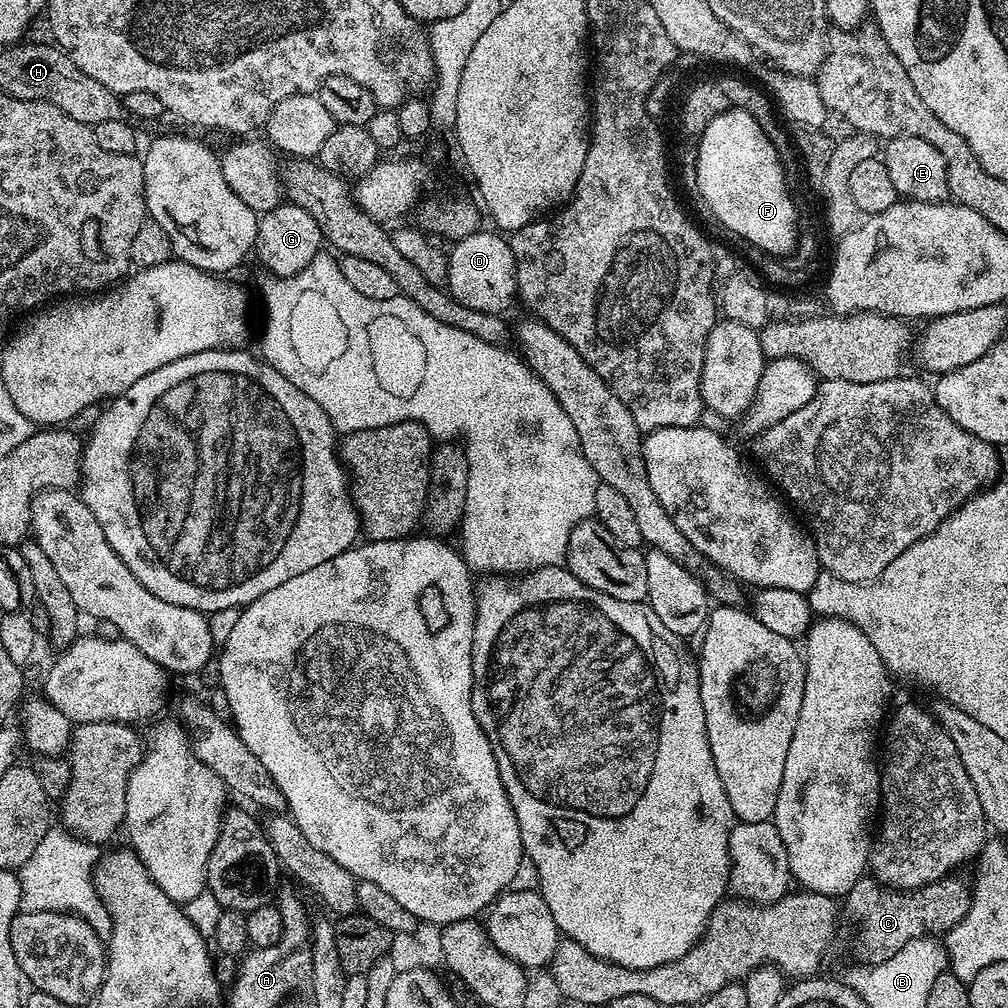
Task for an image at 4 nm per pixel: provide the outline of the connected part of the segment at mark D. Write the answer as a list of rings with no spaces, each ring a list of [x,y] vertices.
[[[481,230],[470,234],[466,238],[455,241],[448,252],[448,275],[446,277],[446,290],[462,306],[470,310],[482,310],[483,312],[507,313],[512,300],[517,299],[516,290],[516,263],[512,253],[512,245],[499,231]]]

